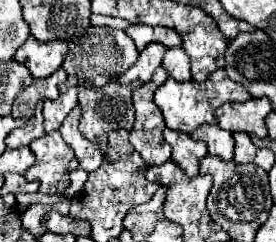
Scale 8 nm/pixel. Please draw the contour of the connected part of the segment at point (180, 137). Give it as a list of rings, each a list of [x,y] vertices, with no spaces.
[[[164,128],[164,140],[172,146],[172,158],[174,162],[192,178],[198,174],[200,158],[208,152],[204,142],[192,140],[184,132],[174,132],[170,128]]]

